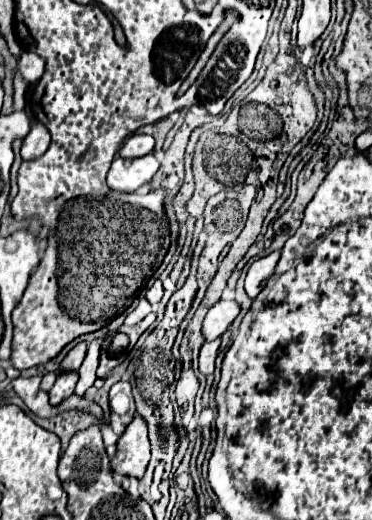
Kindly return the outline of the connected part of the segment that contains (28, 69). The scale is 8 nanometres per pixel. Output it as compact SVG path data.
M26 52L26 56L22 56L18 62L18 72L24 76L24 80L30 80L30 82L38 82L44 74L44 68L46 68L46 62L32 52Z

